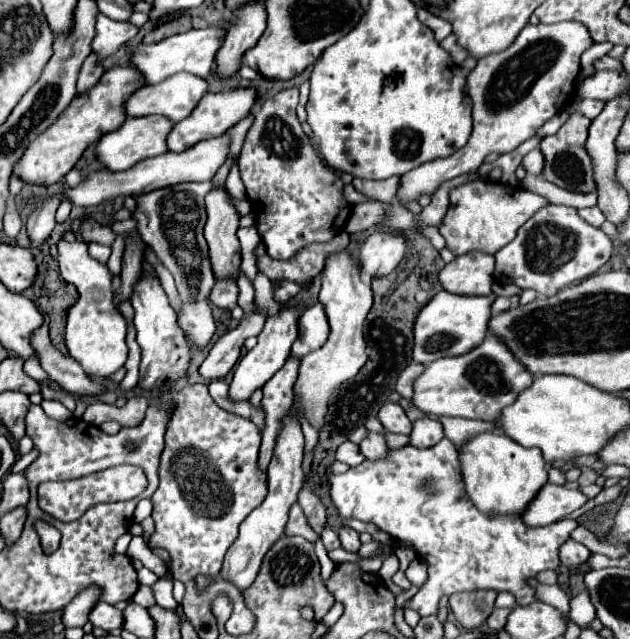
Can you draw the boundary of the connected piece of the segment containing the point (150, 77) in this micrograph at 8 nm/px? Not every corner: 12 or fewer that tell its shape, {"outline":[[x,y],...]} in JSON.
{"outline":[[225,24],[131,46],[143,84],[211,74]]}

